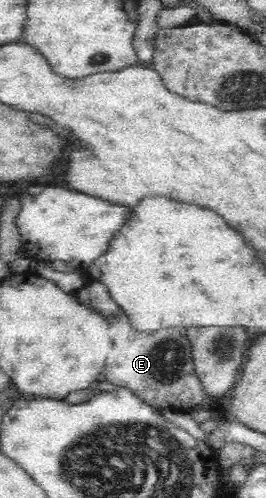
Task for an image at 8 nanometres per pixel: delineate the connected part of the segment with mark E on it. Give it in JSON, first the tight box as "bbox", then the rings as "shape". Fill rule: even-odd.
{"bbox":[76,280,204,410],"shape":[[[90,280],[76,291],[84,306],[88,306],[111,316],[109,333],[113,339],[113,348],[106,359],[106,380],[117,387],[128,387],[138,397],[154,408],[189,408],[193,410],[204,399],[201,385],[194,368],[192,345],[186,338],[186,328],[160,328],[154,332],[134,330],[130,320],[124,316],[122,308],[112,300],[108,287],[99,280]]]}

